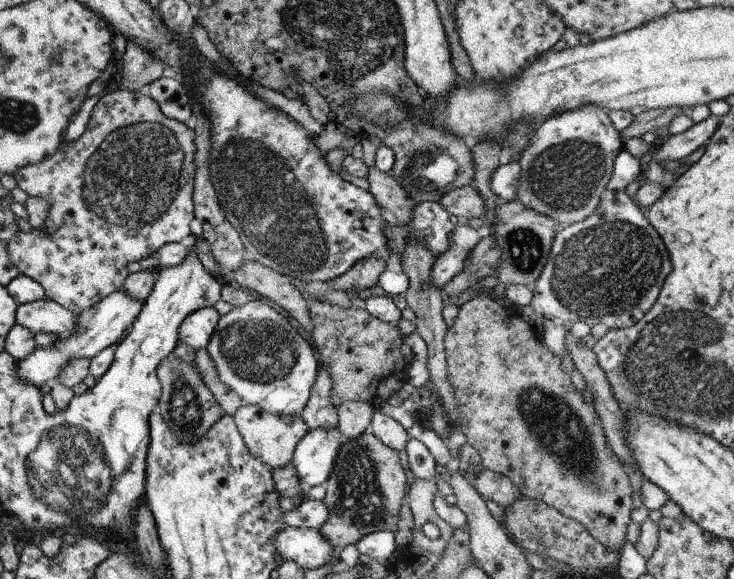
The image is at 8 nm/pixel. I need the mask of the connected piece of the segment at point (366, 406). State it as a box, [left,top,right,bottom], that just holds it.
[336,401,375,439]

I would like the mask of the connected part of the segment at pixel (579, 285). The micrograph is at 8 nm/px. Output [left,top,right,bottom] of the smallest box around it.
[529,148,672,330]

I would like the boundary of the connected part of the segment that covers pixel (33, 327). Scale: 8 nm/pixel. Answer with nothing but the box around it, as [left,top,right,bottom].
[14,298,76,335]

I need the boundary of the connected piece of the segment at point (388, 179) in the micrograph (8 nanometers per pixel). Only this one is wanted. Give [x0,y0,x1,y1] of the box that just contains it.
[366,167,416,227]

